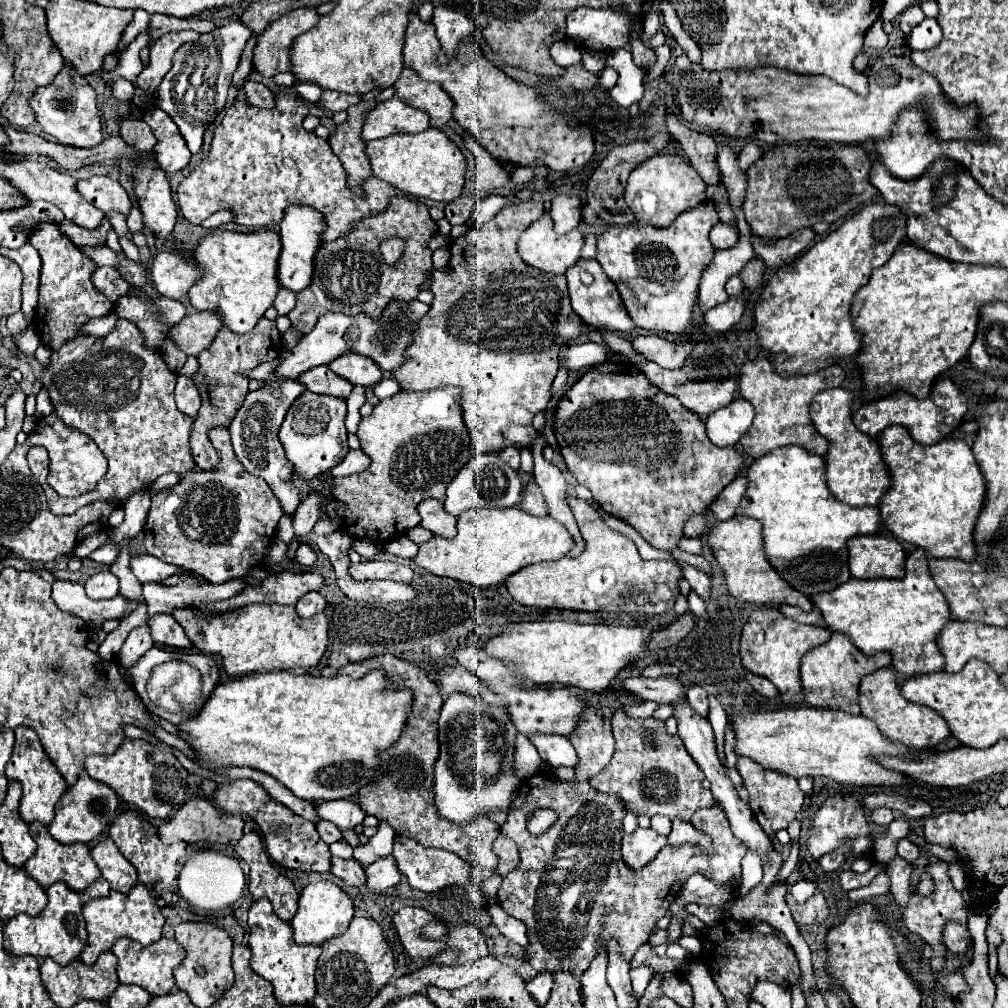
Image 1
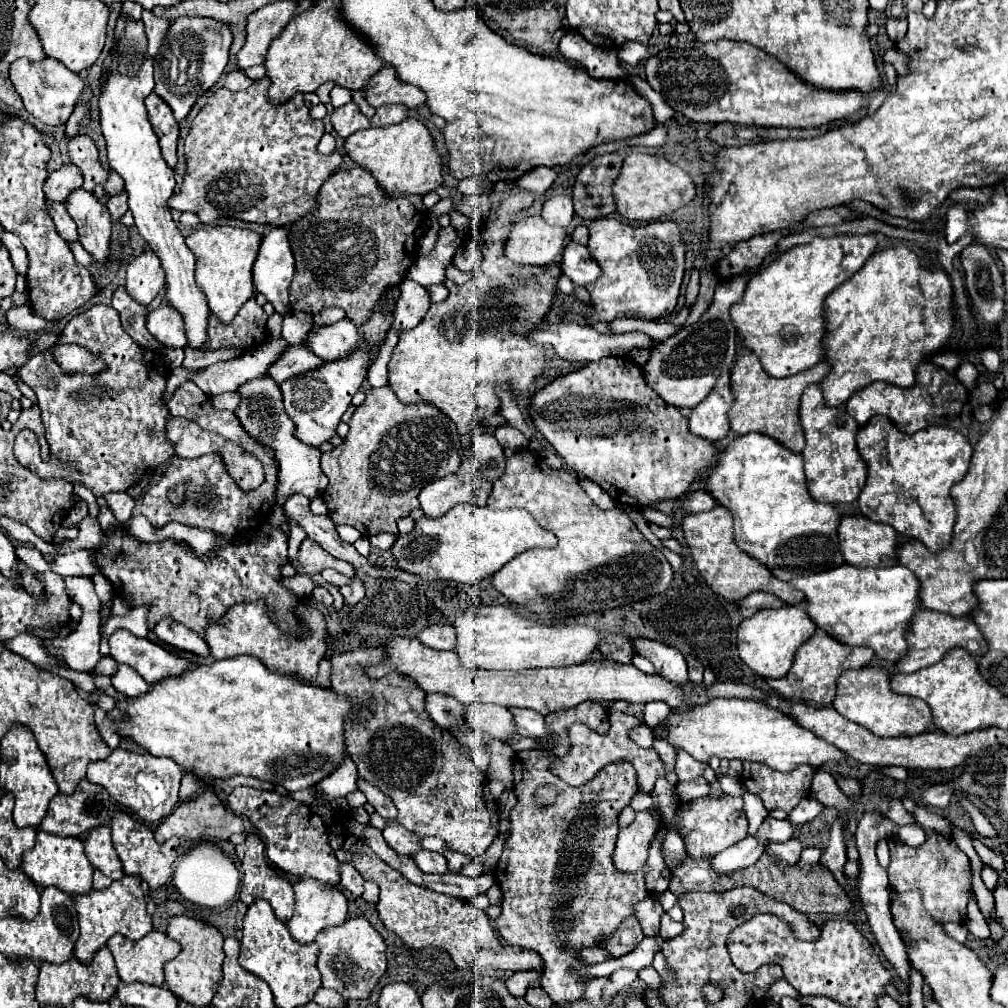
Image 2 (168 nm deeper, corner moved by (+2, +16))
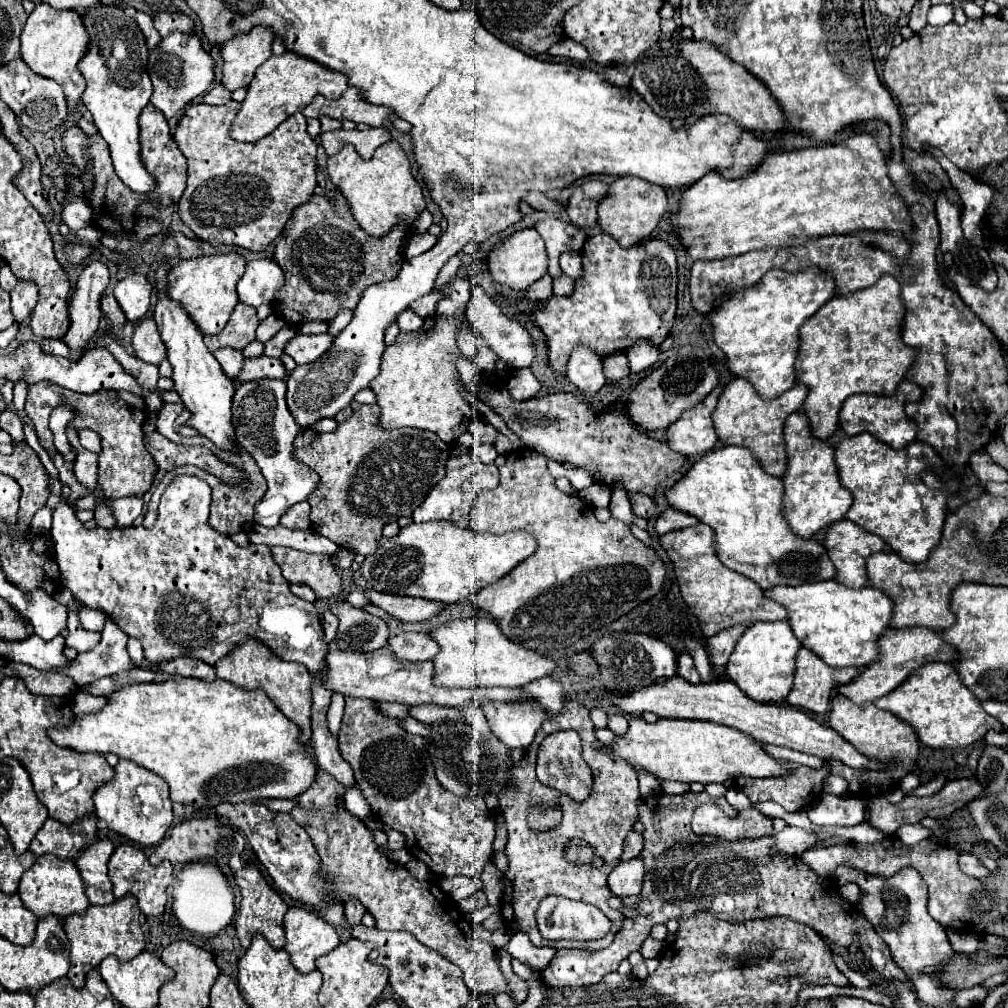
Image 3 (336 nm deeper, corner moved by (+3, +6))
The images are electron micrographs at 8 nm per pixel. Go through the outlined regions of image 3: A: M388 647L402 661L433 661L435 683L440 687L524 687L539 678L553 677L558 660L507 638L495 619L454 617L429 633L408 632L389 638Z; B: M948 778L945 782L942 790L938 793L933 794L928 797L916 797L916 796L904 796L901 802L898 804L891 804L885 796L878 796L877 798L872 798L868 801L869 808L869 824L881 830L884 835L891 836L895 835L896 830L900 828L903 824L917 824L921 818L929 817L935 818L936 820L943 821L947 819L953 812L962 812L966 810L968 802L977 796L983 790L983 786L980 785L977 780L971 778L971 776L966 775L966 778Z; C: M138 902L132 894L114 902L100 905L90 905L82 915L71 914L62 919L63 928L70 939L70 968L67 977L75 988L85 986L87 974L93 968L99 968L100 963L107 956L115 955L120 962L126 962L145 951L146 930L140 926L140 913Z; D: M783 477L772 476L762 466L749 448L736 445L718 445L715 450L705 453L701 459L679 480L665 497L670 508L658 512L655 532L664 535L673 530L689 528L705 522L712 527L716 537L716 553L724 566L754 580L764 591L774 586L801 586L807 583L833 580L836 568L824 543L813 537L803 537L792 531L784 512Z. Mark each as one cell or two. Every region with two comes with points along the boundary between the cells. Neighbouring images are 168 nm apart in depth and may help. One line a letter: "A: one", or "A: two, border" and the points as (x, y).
A: two, border (429, 633), (439, 646), (433, 660)
B: one
C: one
D: two, border (671, 507), (691, 513), (699, 521)

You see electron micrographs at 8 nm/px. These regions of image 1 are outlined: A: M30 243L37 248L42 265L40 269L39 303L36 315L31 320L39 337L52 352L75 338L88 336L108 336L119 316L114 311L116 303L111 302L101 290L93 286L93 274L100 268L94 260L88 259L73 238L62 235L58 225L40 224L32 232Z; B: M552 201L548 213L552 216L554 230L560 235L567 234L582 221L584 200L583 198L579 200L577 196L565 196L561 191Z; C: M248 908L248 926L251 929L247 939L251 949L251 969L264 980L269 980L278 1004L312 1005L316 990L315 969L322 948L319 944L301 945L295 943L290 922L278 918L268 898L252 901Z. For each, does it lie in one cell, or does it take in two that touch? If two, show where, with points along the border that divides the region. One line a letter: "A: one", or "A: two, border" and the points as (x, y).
A: two, border (113, 311), (90, 320), (82, 328), (84, 334)
B: one
C: one

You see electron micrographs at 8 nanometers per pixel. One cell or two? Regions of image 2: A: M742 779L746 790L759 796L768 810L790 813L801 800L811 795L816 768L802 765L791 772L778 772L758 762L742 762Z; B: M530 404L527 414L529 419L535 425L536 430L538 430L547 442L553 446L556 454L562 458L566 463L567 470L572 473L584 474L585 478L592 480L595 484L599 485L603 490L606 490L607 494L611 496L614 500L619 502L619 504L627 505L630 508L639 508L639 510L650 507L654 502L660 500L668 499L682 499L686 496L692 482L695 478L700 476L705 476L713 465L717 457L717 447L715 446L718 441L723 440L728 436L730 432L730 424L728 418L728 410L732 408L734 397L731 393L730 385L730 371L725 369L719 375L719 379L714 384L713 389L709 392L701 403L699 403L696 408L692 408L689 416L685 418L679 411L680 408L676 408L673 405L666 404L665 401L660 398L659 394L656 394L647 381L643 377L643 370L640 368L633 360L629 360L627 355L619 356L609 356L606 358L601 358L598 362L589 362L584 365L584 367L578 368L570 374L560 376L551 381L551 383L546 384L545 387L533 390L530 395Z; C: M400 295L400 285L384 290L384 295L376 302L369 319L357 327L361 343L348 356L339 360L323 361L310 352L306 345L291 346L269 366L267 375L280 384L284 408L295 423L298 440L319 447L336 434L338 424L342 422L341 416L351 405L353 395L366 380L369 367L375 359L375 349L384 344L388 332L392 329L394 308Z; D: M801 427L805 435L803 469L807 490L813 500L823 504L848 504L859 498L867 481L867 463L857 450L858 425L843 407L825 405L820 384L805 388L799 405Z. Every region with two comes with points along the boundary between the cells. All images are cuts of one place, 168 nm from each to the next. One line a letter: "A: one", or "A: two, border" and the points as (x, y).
A: one
B: two, border (687, 417), (687, 427), (693, 434), (704, 437), (715, 444)
C: two, border (323, 361), (317, 367), (292, 375), (280, 384)
D: one

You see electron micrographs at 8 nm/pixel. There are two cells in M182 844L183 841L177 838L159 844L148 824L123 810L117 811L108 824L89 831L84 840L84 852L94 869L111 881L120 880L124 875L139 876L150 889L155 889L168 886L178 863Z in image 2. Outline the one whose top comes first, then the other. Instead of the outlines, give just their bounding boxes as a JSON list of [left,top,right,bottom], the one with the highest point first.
[[108,811,183,889],[84,824,123,881]]

